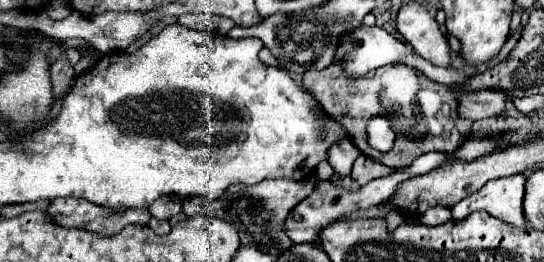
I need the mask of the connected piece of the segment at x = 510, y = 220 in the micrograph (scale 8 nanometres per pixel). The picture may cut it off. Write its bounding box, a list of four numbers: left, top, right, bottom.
[452,174,528,228]

